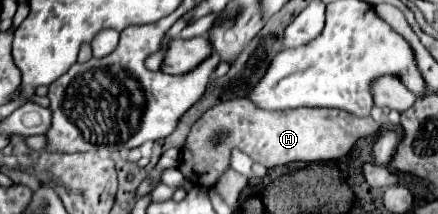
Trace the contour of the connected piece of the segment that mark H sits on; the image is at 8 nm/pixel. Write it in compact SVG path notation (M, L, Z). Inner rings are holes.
M236 98L206 110L194 122L182 146L182 162L178 170L184 174L186 180L204 188L214 188L222 174L230 170L232 148L242 150L254 162L260 162L266 168L274 168L290 162L328 162L342 158L360 138L372 136L376 132L378 122L374 122L370 116L360 118L334 108L294 108L278 112L258 108L248 98ZM216 132L228 132L228 136L216 148L210 148L210 138Z

